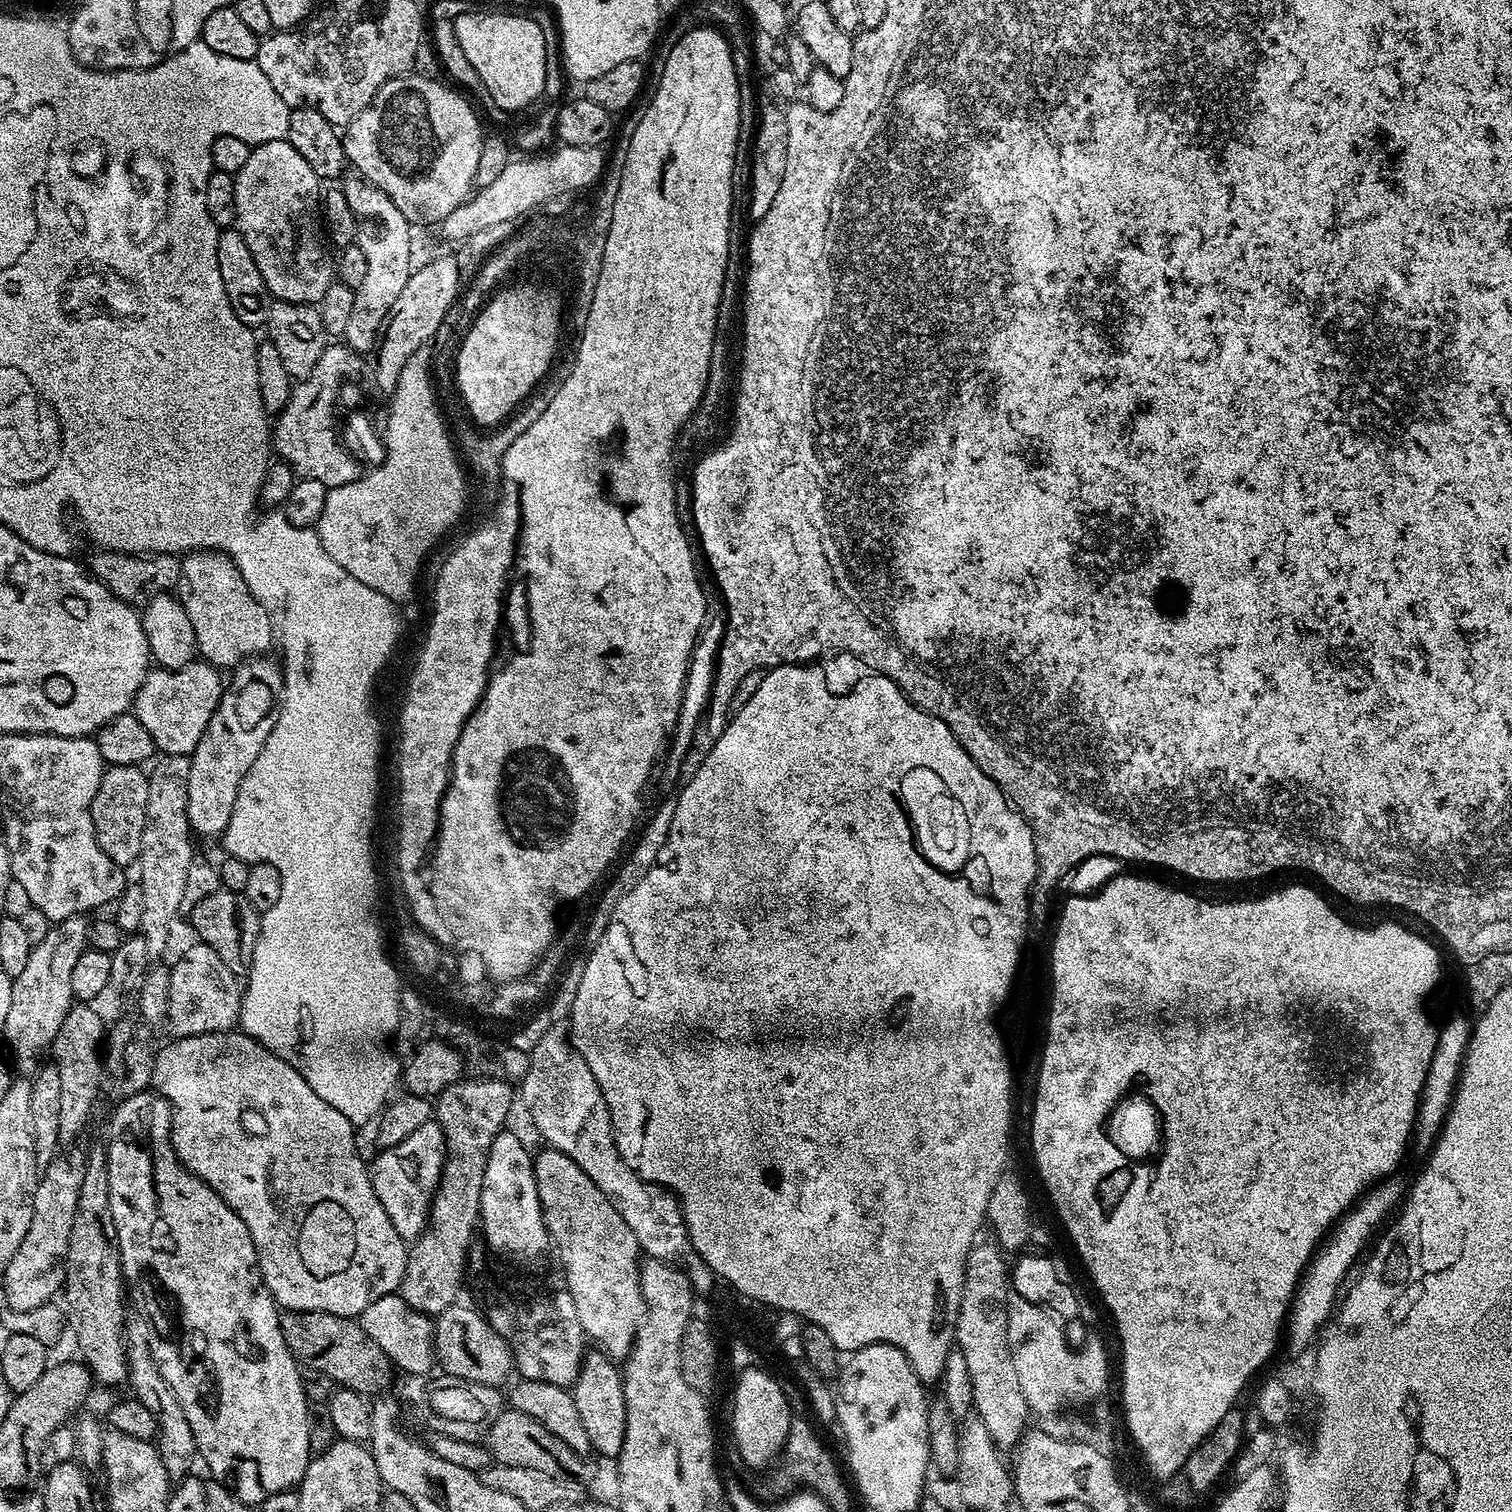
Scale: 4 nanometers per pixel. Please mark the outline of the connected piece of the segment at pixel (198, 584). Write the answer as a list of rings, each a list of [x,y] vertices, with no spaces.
[[[201,550],[189,552],[180,560],[180,577],[174,589],[174,595],[190,617],[190,626],[194,626],[194,638],[199,655],[217,670],[235,669],[237,664],[259,657],[274,644],[274,616],[262,602],[250,594],[250,586],[236,569],[236,564],[225,552]]]

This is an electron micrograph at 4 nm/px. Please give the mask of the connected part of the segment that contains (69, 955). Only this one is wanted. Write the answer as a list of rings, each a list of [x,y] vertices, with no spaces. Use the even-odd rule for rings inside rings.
[[[87,915],[71,916],[65,920],[55,921],[49,927],[47,934],[33,943],[32,953],[26,961],[22,974],[13,979],[10,990],[10,1011],[6,1013],[2,1032],[8,1039],[8,1048],[12,1051],[11,1059],[14,1061],[17,1073],[32,1074],[37,1071],[41,1063],[40,1055],[43,1052],[45,1055],[51,1049],[58,1034],[58,1026],[62,1026],[62,1018],[66,1018],[66,1014],[73,1006],[70,974],[74,974],[74,965],[88,948],[89,927],[90,920]]]

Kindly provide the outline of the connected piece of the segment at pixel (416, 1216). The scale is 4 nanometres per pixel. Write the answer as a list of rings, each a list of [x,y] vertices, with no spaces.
[[[429,1122],[426,1126],[418,1126],[418,1130],[414,1130],[410,1138],[402,1138],[398,1146],[390,1146],[375,1154],[376,1161],[370,1164],[374,1194],[378,1194],[382,1210],[390,1214],[394,1230],[398,1230],[405,1242],[415,1241],[430,1219],[432,1196],[440,1184],[440,1171],[444,1166],[446,1142],[440,1125]]]

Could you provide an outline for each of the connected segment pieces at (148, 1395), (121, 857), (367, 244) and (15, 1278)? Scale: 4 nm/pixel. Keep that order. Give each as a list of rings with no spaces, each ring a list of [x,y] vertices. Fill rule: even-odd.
[[[136,1344],[127,1349],[128,1380],[134,1391],[135,1399],[148,1405],[156,1415],[157,1433],[154,1437],[156,1451],[160,1453],[162,1466],[166,1466],[169,1477],[179,1482],[193,1471],[192,1456],[197,1455],[194,1434],[190,1430],[190,1422],[186,1422],[186,1414],[182,1406],[176,1400],[174,1393],[168,1389],[168,1383],[162,1378],[162,1374],[156,1369],[156,1356],[153,1349],[144,1344]]]
[[[134,764],[105,767],[98,794],[94,794],[91,814],[98,846],[102,854],[106,854],[106,858],[110,858],[117,866],[135,865],[140,859],[142,830],[146,826],[147,793],[148,778],[143,767]]]
[[[360,174],[347,175],[342,189],[355,218],[355,243],[366,256],[366,273],[360,286],[355,288],[353,313],[343,334],[348,347],[366,354],[375,349],[395,299],[413,272],[410,264],[410,244],[414,237],[412,225],[392,199],[380,188],[373,186]]]
[[[83,1151],[72,1152],[69,1156],[63,1154],[47,1161],[48,1169],[43,1169],[42,1175],[36,1181],[34,1198],[32,1199],[32,1217],[30,1228],[26,1230],[26,1238],[22,1238],[22,1246],[10,1258],[10,1266],[6,1266],[6,1274],[2,1278],[4,1284],[4,1300],[13,1312],[22,1310],[34,1310],[34,1306],[42,1306],[53,1299],[52,1296],[61,1291],[64,1286],[64,1269],[68,1259],[68,1239],[70,1238],[70,1226],[74,1218],[74,1210],[78,1206],[78,1190],[82,1186],[84,1177],[84,1162],[86,1156]]]

